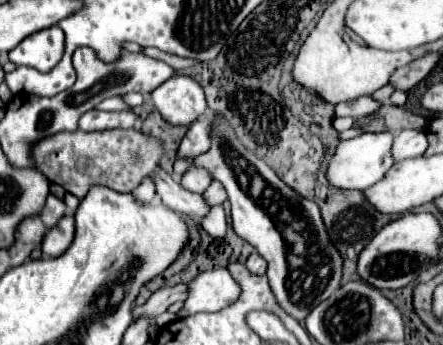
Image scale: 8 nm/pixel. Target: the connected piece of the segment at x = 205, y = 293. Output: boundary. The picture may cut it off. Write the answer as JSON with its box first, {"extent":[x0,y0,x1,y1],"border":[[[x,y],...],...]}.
{"extent":[179,268,241,318],"border":[[[227,268],[203,272],[189,282],[189,298],[185,300],[185,308],[179,312],[179,318],[197,312],[219,312],[227,308],[227,304],[235,302],[239,292],[241,288],[235,284],[235,278]]]}

